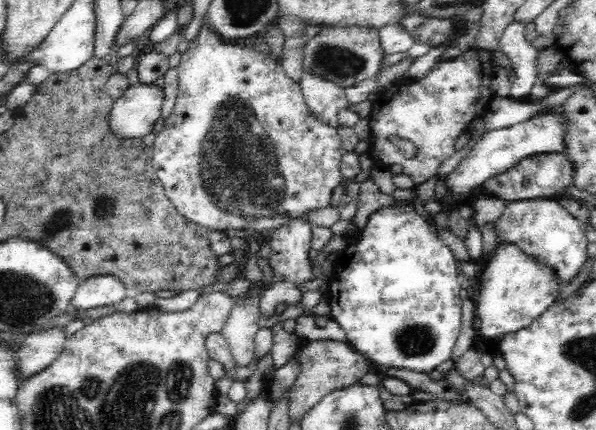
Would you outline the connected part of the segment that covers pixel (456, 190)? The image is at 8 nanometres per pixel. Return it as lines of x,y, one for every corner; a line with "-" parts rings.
557,113
550,115
534,115
532,119
505,127
505,129
496,129
489,133
484,133
474,149
470,151
458,164
458,166
449,173
446,185
448,185
447,195
444,197
448,203
454,201
464,201
468,191
472,187
482,185
486,180
496,177
498,174
504,174
512,166
520,163
524,158
535,156
536,154
546,154
564,151
563,121

